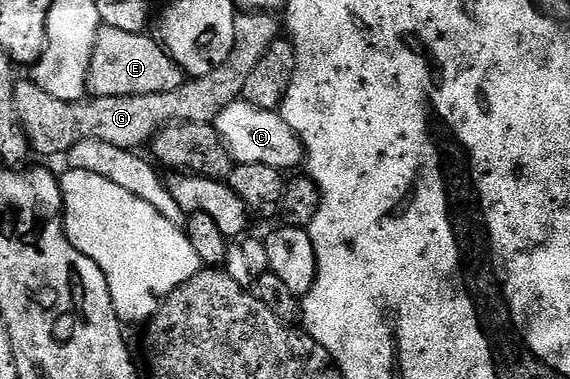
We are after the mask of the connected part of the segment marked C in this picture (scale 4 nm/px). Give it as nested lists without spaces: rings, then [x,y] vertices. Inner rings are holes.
[[[237,100],[216,117],[214,125],[233,163],[266,164],[281,172],[292,172],[288,170],[305,161],[304,143],[277,111],[259,110],[254,104]]]

